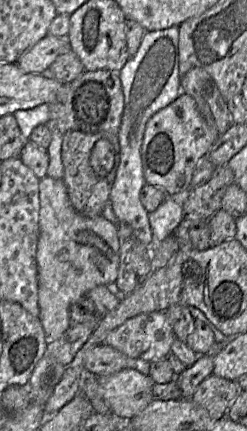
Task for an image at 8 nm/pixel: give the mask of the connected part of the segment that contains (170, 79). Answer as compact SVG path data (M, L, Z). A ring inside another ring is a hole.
M173 26L164 30L146 31L136 54L130 57L119 71L119 78L124 94L124 110L118 131L120 163L112 185L110 201L118 221L130 225L137 238L144 245L150 245L153 239L154 241L161 241L172 235L184 216L183 198L167 195L160 206L150 213L146 211L140 200L141 189L146 184L141 158L141 146L146 124L156 112L172 103L181 93L179 75L179 26Z

